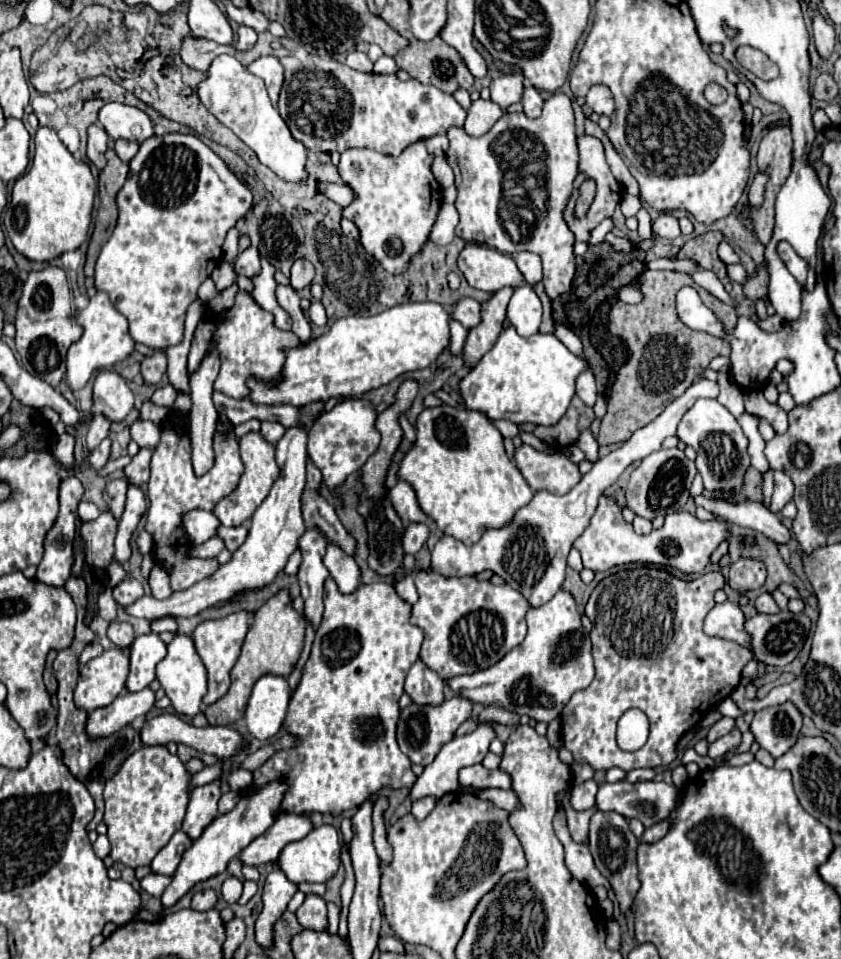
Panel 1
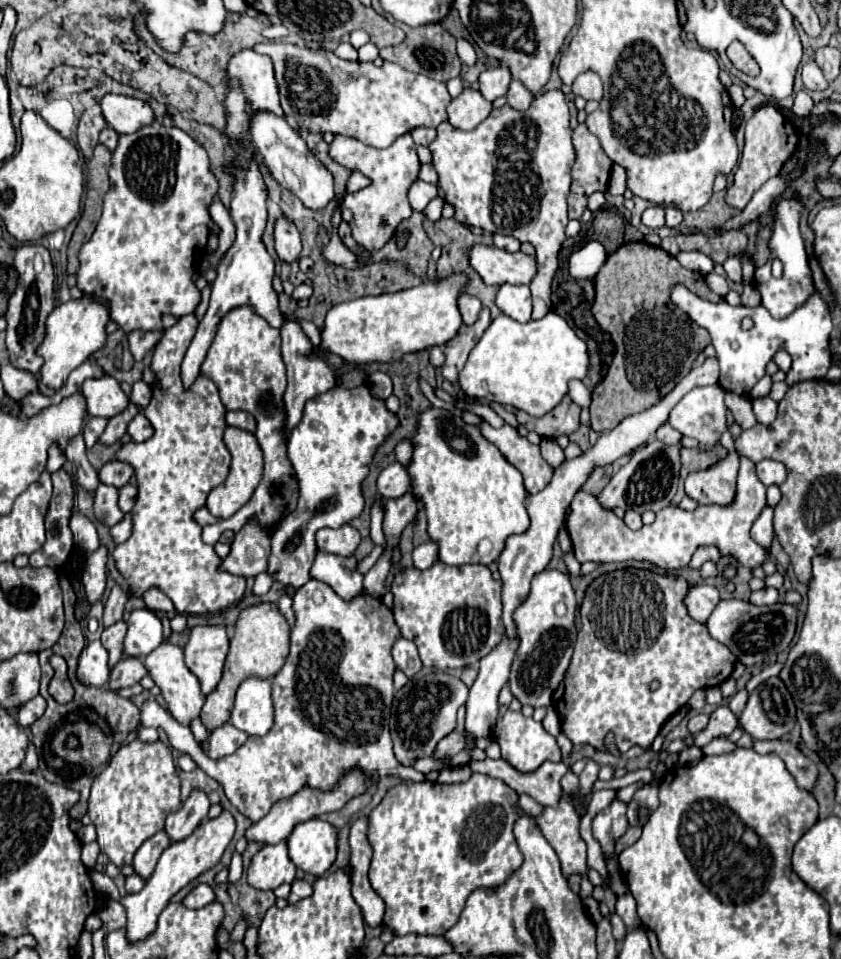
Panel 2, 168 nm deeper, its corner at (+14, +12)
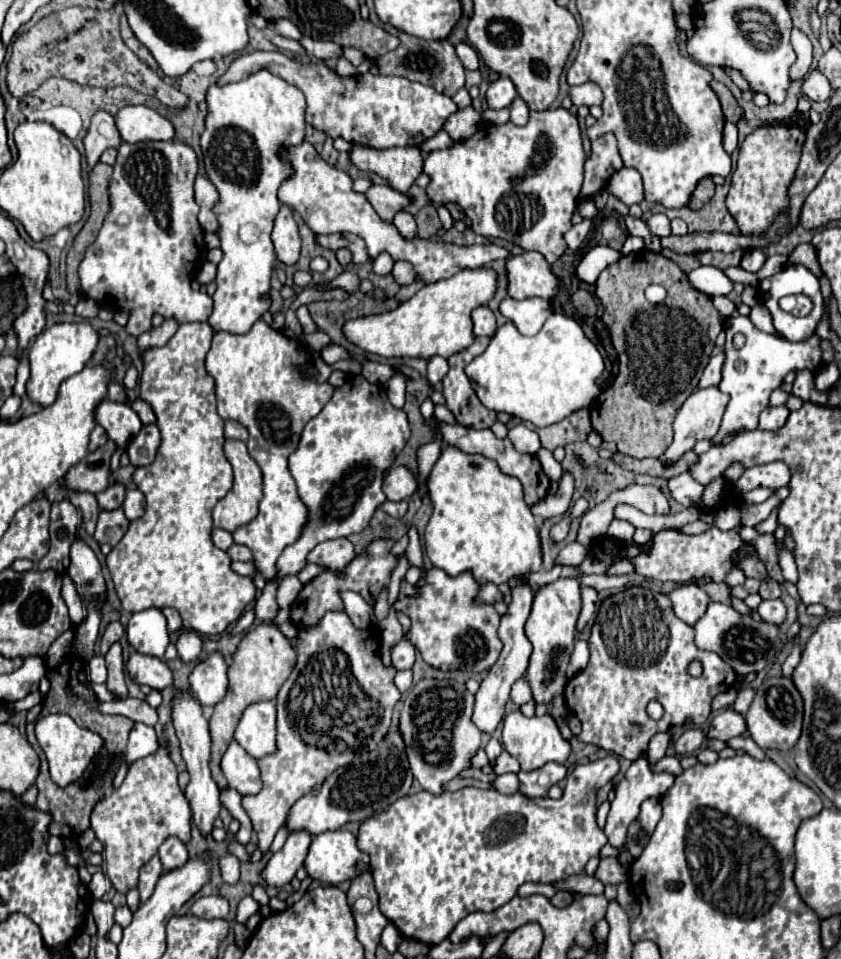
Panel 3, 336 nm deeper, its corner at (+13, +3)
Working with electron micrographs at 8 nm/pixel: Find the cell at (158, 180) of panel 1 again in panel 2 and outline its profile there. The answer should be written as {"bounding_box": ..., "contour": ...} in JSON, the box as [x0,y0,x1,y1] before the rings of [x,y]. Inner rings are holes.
{"bounding_box":[76,123,218,331],"contour":[[[152,123],[152,125],[144,125],[140,127],[140,131],[132,133],[132,135],[120,135],[118,147],[112,153],[112,167],[110,167],[110,189],[104,195],[104,211],[102,217],[96,225],[94,235],[90,237],[88,243],[84,243],[84,247],[80,249],[80,269],[76,273],[78,277],[78,289],[84,293],[92,293],[98,295],[102,299],[108,301],[108,311],[110,317],[126,331],[162,331],[162,315],[172,313],[176,317],[184,317],[188,313],[194,311],[194,307],[200,303],[200,291],[194,287],[192,283],[192,275],[200,265],[200,259],[206,253],[206,243],[208,243],[208,223],[210,223],[210,215],[208,215],[208,207],[212,205],[212,199],[218,195],[218,179],[210,169],[210,161],[208,161],[208,153],[204,151],[204,147],[200,147],[186,131],[178,129],[178,127],[164,127],[160,123]]]}

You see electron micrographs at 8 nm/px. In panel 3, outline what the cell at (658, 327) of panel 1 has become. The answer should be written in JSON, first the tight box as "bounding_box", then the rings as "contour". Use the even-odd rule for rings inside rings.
{"bounding_box":[591,250,723,458],"contour":[[[639,250],[623,256],[617,264],[605,268],[597,280],[597,298],[605,308],[603,322],[611,330],[611,340],[619,354],[619,374],[615,382],[591,404],[593,430],[601,434],[603,442],[615,442],[621,454],[633,458],[659,458],[673,440],[671,424],[677,410],[691,396],[691,392],[697,390],[699,378],[715,348],[715,338],[723,328],[721,316],[711,298],[695,290],[689,284],[687,274],[681,272],[677,264],[661,254],[653,254],[651,250]],[[649,284],[661,284],[667,290],[665,302],[651,304],[645,298],[645,288]]]}

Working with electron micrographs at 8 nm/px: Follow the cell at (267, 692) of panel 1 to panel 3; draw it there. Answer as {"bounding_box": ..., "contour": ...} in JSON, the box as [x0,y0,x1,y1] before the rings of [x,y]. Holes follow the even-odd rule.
{"bounding_box":[235,700,277,758],"contour":[[[275,700],[251,704],[235,730],[235,740],[253,756],[261,758],[277,750],[275,744]]]}

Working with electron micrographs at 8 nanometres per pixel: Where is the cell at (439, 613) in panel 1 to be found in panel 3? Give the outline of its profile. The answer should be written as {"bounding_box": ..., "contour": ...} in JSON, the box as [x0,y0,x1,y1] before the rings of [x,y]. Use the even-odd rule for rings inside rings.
{"bounding_box":[395,568,503,672],"contour":[[[431,568],[427,571],[427,584],[419,588],[417,596],[395,602],[395,608],[411,618],[407,638],[421,650],[429,666],[439,670],[483,672],[497,662],[503,648],[497,636],[499,614],[489,604],[475,604],[477,592],[479,584],[469,572],[451,578],[443,570]]]}

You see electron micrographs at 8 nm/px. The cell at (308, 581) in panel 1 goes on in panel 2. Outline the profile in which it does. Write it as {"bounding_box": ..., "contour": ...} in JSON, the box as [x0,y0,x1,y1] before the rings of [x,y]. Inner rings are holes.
{"bounding_box":[268,385,398,589],"contour":[[[360,385],[354,389],[342,389],[342,387],[332,387],[326,393],[310,399],[306,403],[302,421],[298,427],[292,429],[290,439],[288,439],[288,459],[296,471],[298,487],[300,487],[300,497],[296,511],[288,513],[284,517],[284,523],[276,527],[272,533],[272,551],[268,559],[268,573],[294,589],[300,589],[304,583],[310,581],[310,569],[314,563],[314,553],[316,553],[316,541],[314,535],[318,529],[326,525],[344,525],[350,519],[358,517],[364,507],[364,499],[360,493],[360,483],[368,475],[368,463],[374,457],[376,447],[398,427],[398,419],[394,413],[390,413],[384,405],[384,401],[374,399],[370,395],[368,385]]]}

